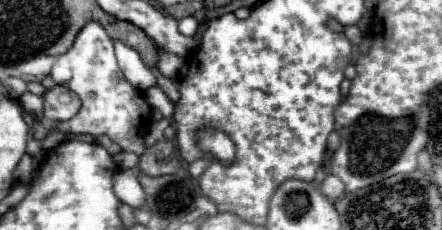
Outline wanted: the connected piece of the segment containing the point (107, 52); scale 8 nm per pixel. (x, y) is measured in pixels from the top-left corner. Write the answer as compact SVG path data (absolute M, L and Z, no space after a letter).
M89 22L81 28L73 46L65 54L55 58L51 78L55 80L55 84L63 84L69 90L77 92L83 100L81 112L67 122L59 122L57 124L59 130L75 132L75 134L85 132L93 136L105 134L127 152L135 152L135 154L145 152L143 138L146 129L149 128L147 121L150 121L151 106L145 102L143 94L125 80L113 54L113 40L99 24Z

